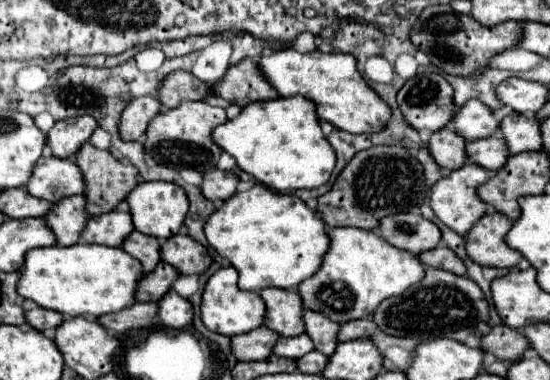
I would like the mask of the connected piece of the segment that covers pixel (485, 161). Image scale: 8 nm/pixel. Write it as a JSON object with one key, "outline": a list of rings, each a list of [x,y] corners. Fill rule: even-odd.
{"outline":[[[489,136],[483,140],[467,142],[465,156],[469,164],[479,164],[485,170],[499,170],[509,158],[509,150],[501,136]]]}

